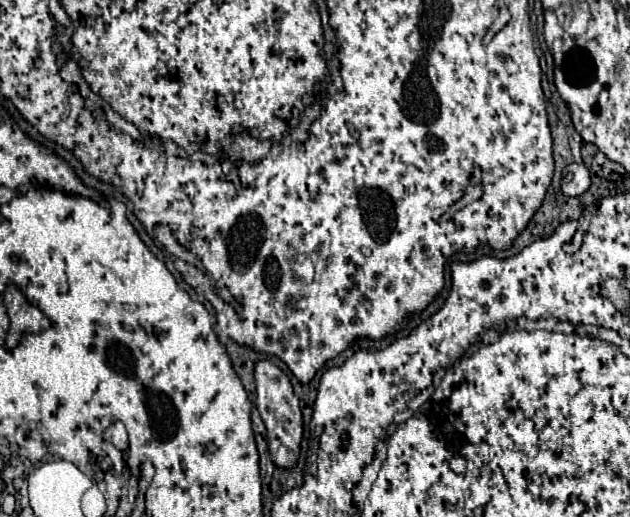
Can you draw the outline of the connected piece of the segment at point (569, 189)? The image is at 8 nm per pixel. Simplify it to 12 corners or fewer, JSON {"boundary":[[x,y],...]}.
{"boundary":[[568,164],[562,172],[562,192],[580,196],[590,188],[584,164]]}

